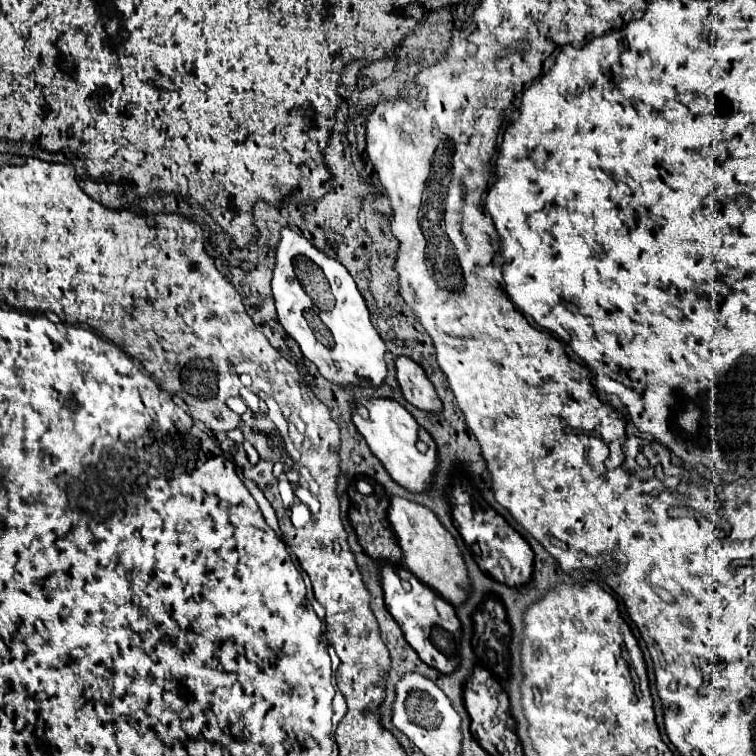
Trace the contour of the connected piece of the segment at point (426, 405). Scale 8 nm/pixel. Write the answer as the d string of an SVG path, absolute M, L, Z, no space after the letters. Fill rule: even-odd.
M398 357L396 359L396 377L402 387L404 399L410 405L414 405L426 413L432 413L432 415L442 413L442 401L440 401L434 385L428 381L424 369L418 363L414 363L408 357Z

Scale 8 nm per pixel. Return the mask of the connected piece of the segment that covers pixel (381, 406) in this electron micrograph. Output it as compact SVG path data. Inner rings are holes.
M370 399L362 401L354 413L352 413L354 425L366 439L372 453L380 459L384 469L390 473L390 477L404 487L410 493L424 493L432 489L432 479L438 469L438 455L436 455L436 443L434 439L420 429L420 425L414 421L414 417L396 401L392 399ZM424 441L428 445L426 453L420 453L416 443Z

